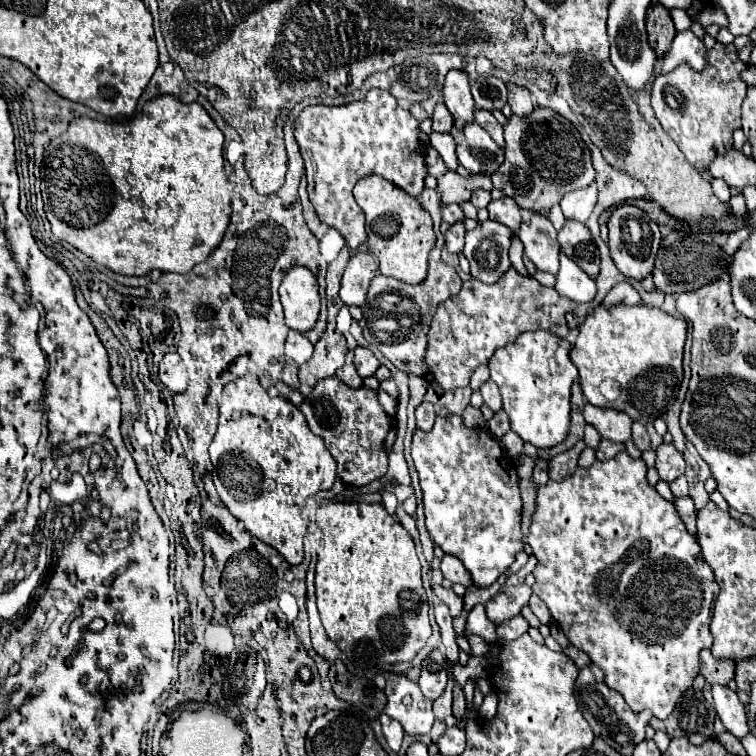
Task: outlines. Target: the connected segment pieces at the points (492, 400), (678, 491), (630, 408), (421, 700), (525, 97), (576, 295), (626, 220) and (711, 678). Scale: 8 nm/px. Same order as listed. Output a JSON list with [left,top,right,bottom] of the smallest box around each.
[[480,380,502,412],[670,476,688,498],[570,304,686,422],[384,674,434,736],[506,84,534,116],[556,252,596,304],[608,204,662,280],[700,650,736,684]]

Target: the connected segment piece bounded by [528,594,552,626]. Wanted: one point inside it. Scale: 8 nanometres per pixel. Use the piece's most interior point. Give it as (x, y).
(536, 605)

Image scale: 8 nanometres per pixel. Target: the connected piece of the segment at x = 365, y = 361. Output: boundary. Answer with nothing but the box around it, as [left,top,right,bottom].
[354,346,380,378]

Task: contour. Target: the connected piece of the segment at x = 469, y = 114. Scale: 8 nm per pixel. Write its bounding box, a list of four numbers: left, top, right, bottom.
[444,70,474,130]

